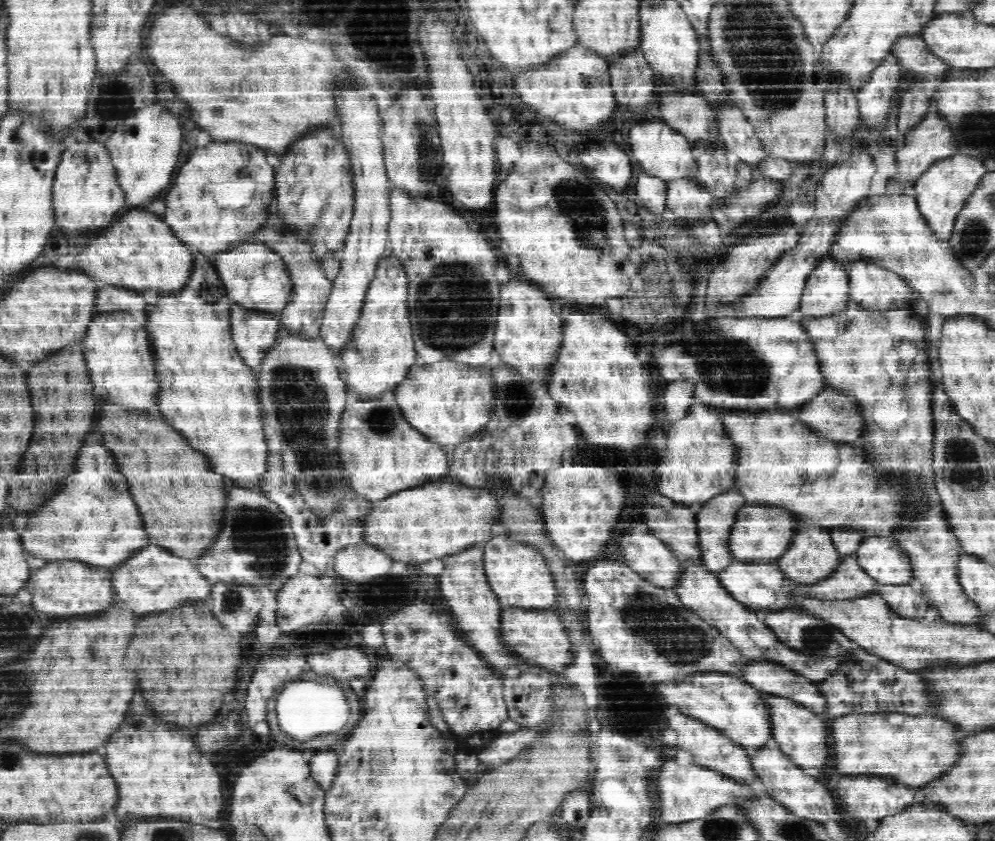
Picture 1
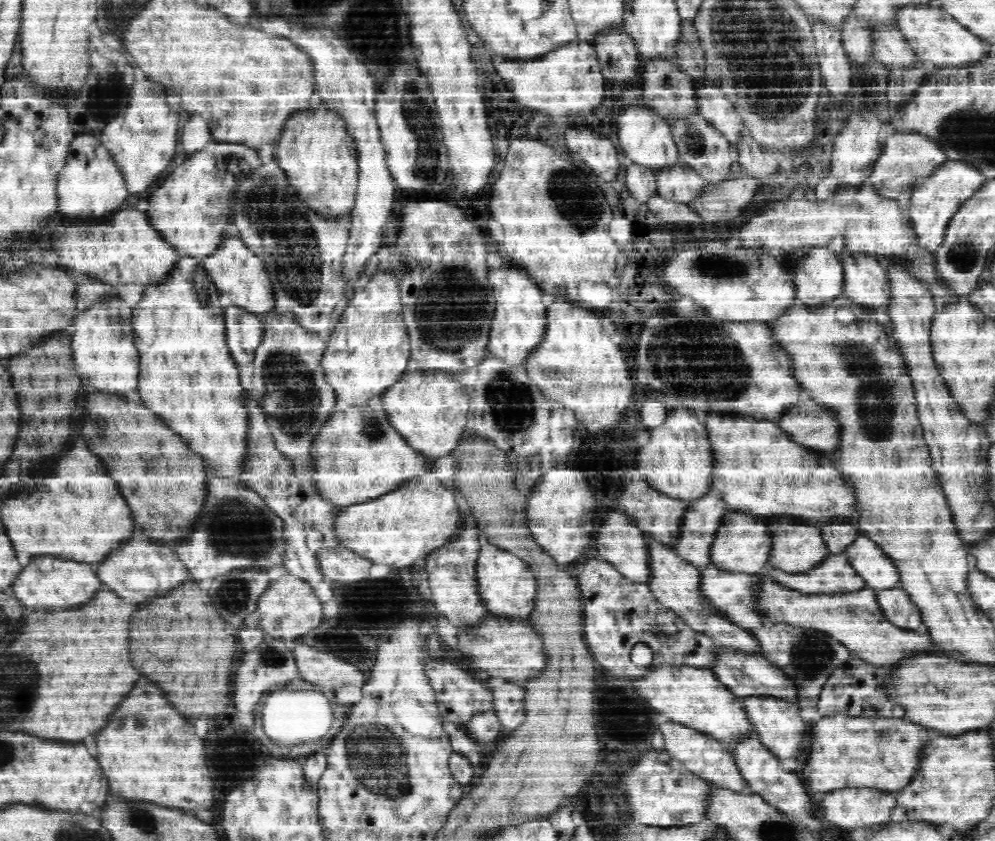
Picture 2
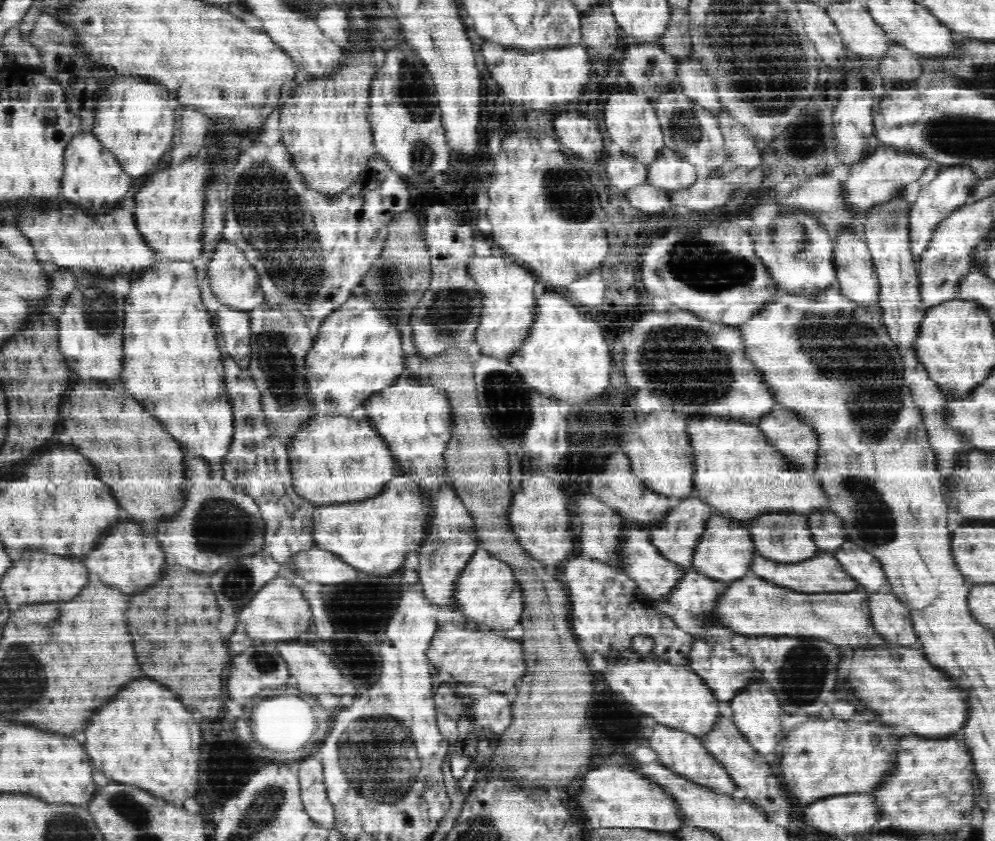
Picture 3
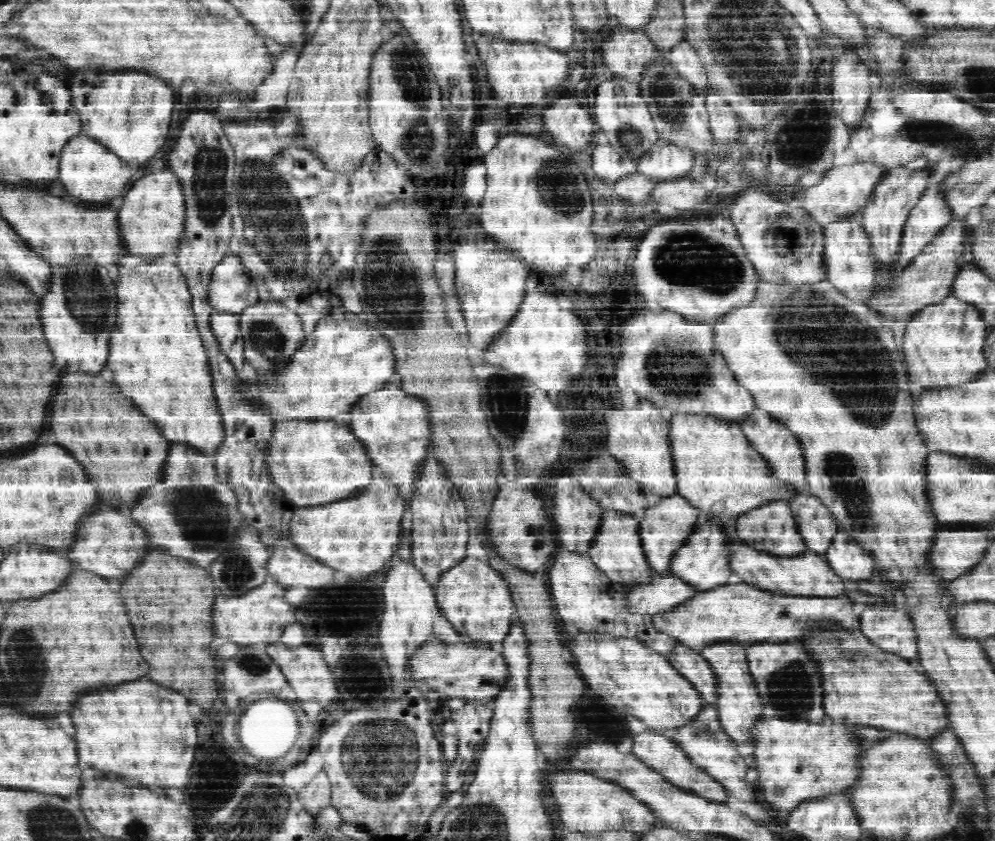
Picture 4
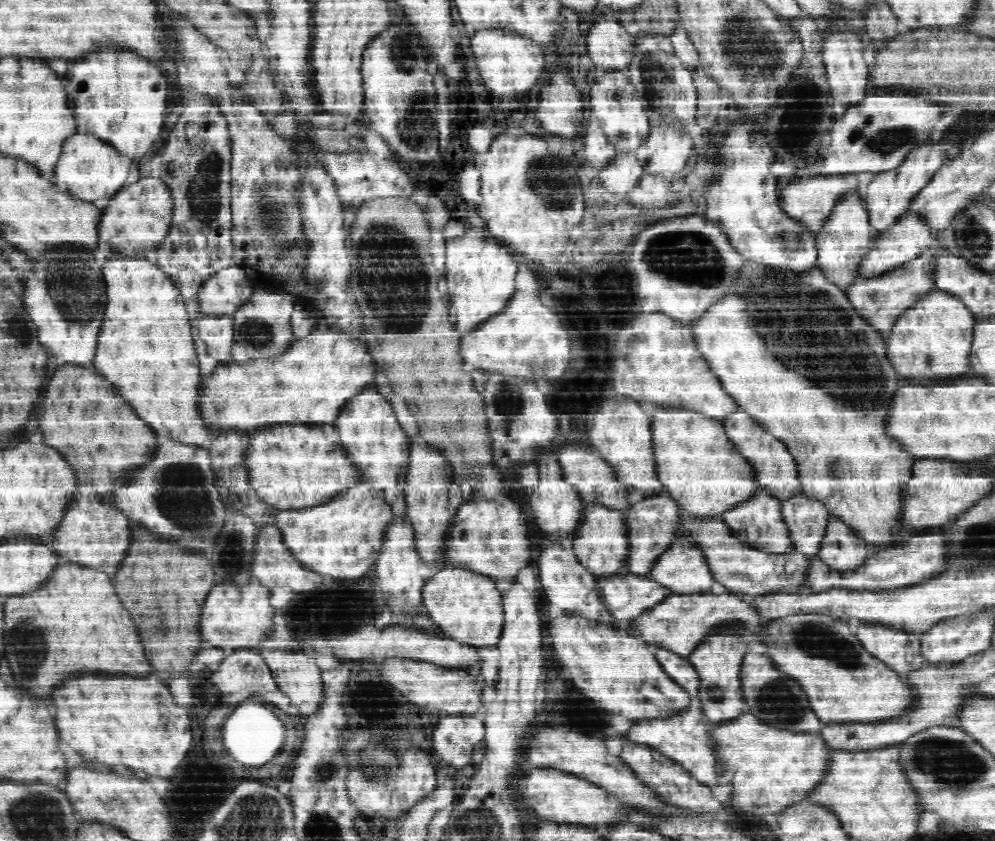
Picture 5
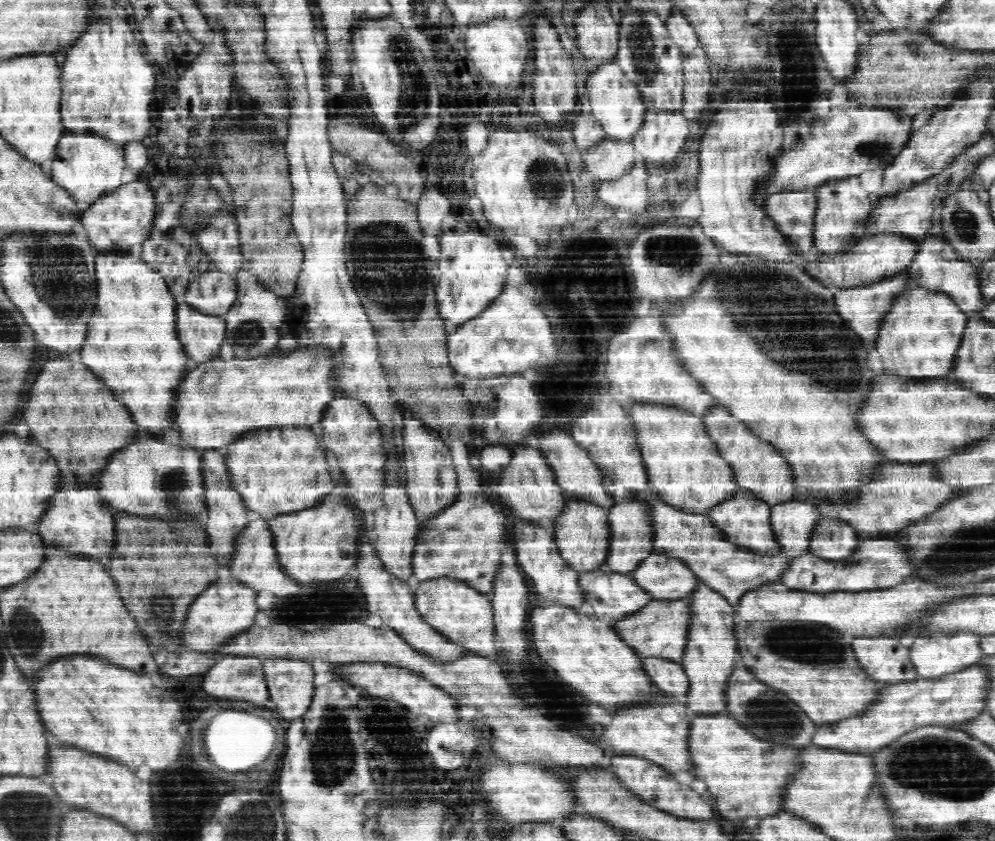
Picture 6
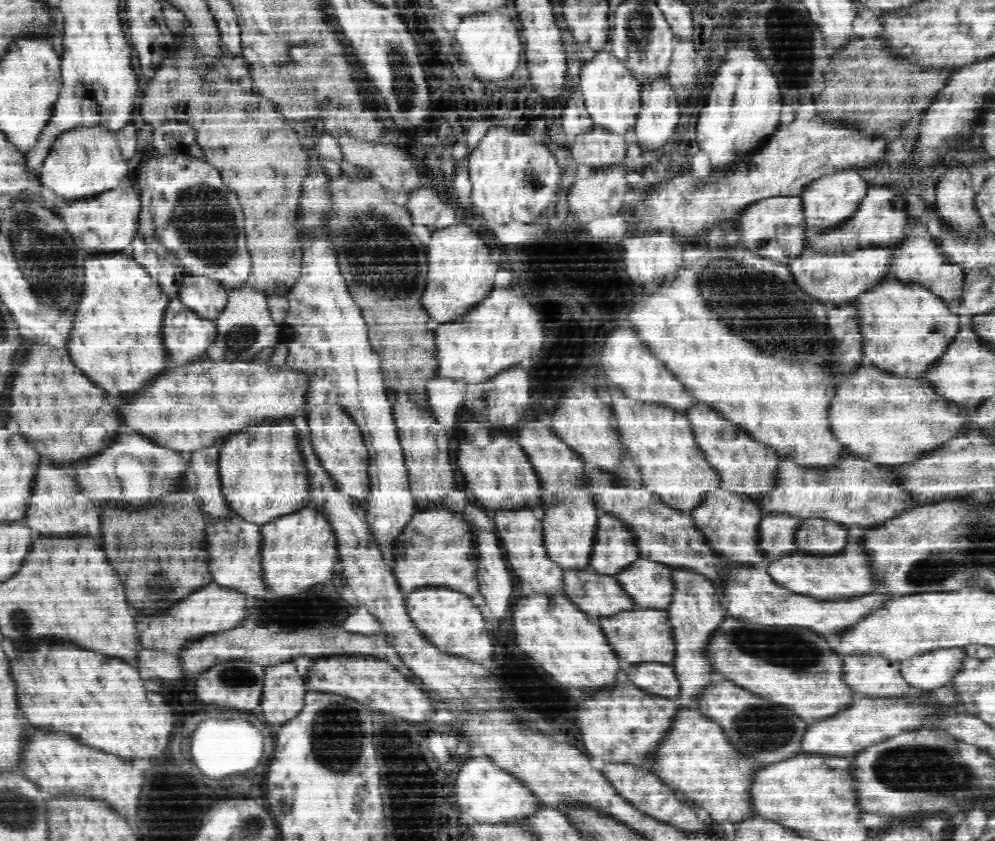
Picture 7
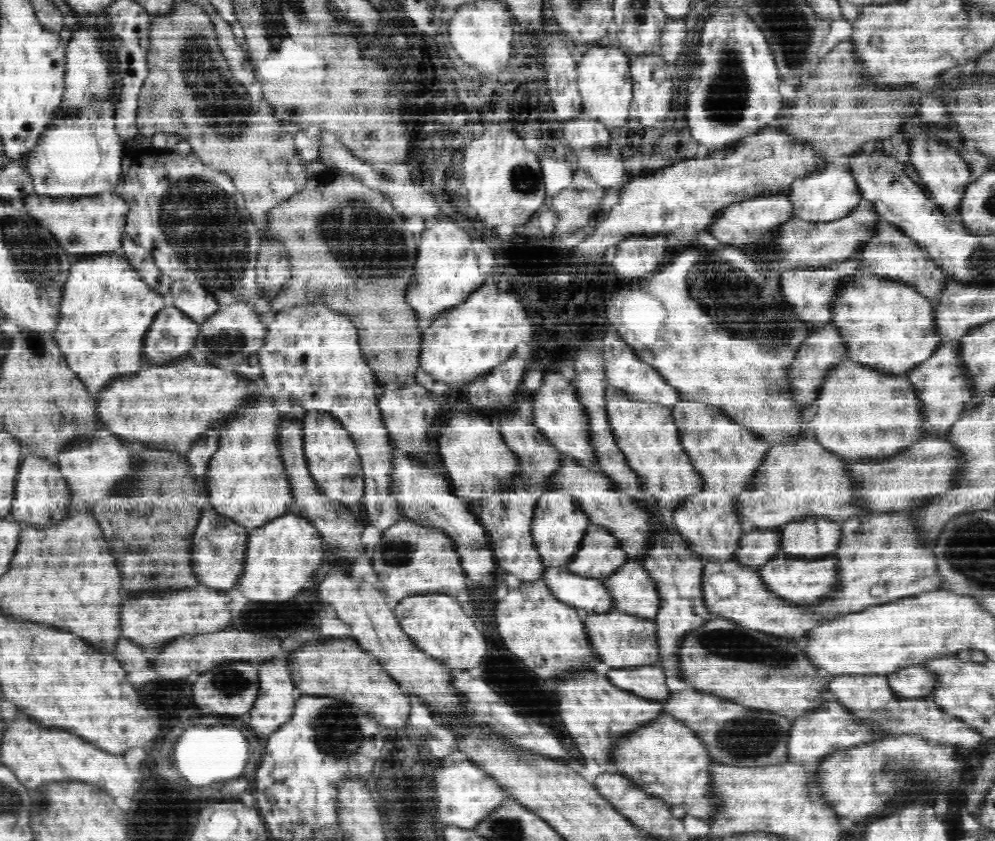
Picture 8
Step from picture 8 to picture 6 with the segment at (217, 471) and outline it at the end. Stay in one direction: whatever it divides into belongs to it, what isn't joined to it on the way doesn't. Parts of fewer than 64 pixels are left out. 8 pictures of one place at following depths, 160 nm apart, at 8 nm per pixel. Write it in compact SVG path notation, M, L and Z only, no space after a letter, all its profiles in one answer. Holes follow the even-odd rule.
M266 427L245 433L237 441L229 443L224 452L226 464L231 474L233 488L244 500L244 505L253 513L266 520L283 513L301 511L310 507L317 507L344 483L340 475L331 468L328 461L330 453L318 445L316 434L308 428Z

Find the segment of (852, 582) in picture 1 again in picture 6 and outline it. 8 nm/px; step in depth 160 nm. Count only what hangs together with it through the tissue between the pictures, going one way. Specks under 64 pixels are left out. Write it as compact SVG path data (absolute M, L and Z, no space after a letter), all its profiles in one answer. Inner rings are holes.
M656 504L656 529L659 532L656 535L655 550L656 553L672 554L672 556L684 558L688 565L694 569L702 583L712 588L715 592L724 596L733 605L738 606L739 602L750 592L758 588L768 587L771 584L782 583L783 576L790 570L792 562L790 557L784 555L760 556L760 553L742 548L735 542L728 541L727 534L716 527L710 514L689 513L673 506Z

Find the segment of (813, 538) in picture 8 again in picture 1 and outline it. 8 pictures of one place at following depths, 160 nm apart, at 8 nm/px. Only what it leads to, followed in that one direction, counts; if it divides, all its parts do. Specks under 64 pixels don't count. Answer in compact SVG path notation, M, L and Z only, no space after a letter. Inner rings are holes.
M895 537L865 538L856 558L881 587L914 582L915 562Z

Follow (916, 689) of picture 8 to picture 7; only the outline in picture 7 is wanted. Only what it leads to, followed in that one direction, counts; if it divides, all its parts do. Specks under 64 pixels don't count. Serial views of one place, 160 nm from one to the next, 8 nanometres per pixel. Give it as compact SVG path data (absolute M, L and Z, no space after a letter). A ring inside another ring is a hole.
M963 645L932 648L901 661L905 679L920 690L940 688L951 683L964 668L966 652Z

